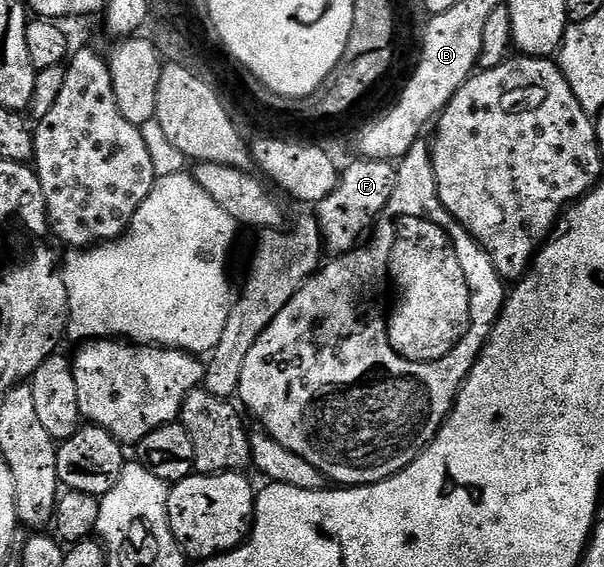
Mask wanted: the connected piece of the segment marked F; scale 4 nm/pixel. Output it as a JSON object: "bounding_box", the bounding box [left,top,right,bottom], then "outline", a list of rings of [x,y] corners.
{"bounding_box":[314,158,396,258],"outline":[[[363,158],[356,160],[341,171],[336,189],[314,208],[314,216],[322,229],[323,251],[330,258],[346,254],[359,245],[362,234],[375,225],[375,219],[385,211],[395,190],[396,168],[393,163]]]}

